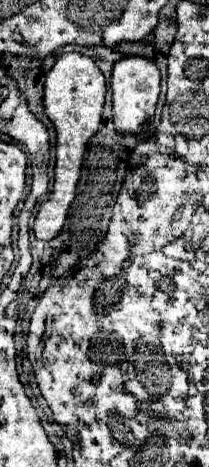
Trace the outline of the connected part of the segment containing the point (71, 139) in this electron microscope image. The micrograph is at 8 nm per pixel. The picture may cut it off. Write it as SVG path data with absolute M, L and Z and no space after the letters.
M81 53L61 55L57 63L51 67L51 71L47 73L43 103L45 103L45 113L57 131L57 163L55 163L53 193L49 201L41 203L33 227L35 237L41 241L51 241L63 229L69 207L75 199L75 189L81 175L81 163L83 163L87 143L101 125L101 109L105 103L105 93L107 93L107 85L103 73L99 71L99 67L91 57L85 57Z

